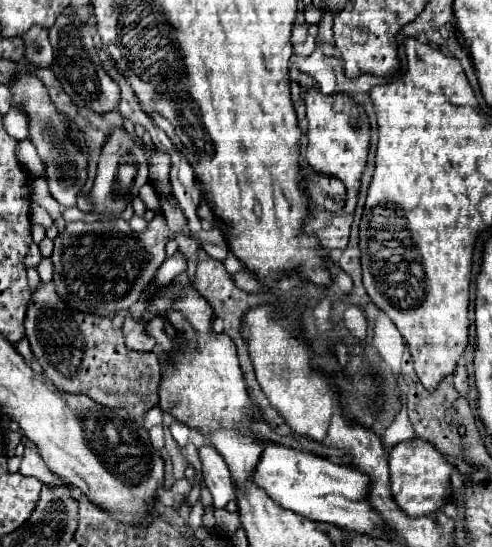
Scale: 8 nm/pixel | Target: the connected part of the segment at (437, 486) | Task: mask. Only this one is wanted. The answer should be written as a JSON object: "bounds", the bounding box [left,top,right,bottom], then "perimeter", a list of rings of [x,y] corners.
{"bounds":[390,439,452,517],"perimeter":[[[410,439],[390,449],[390,489],[394,501],[408,515],[420,517],[438,511],[452,499],[452,465],[448,459],[426,439]]]}

